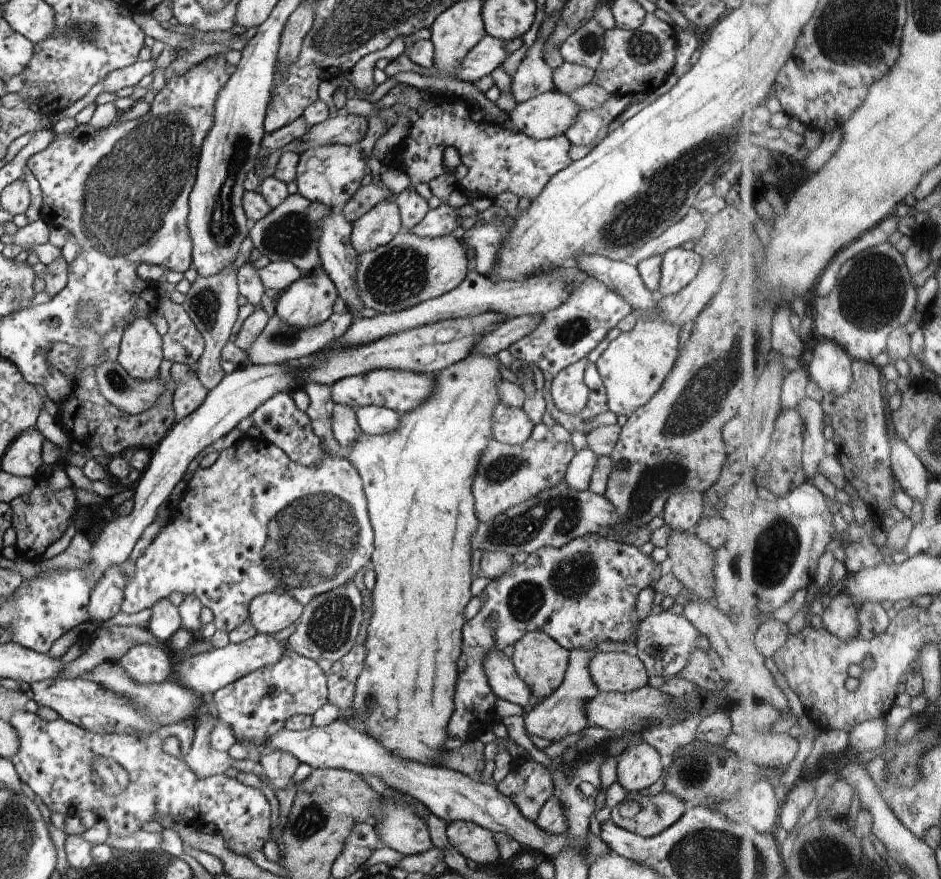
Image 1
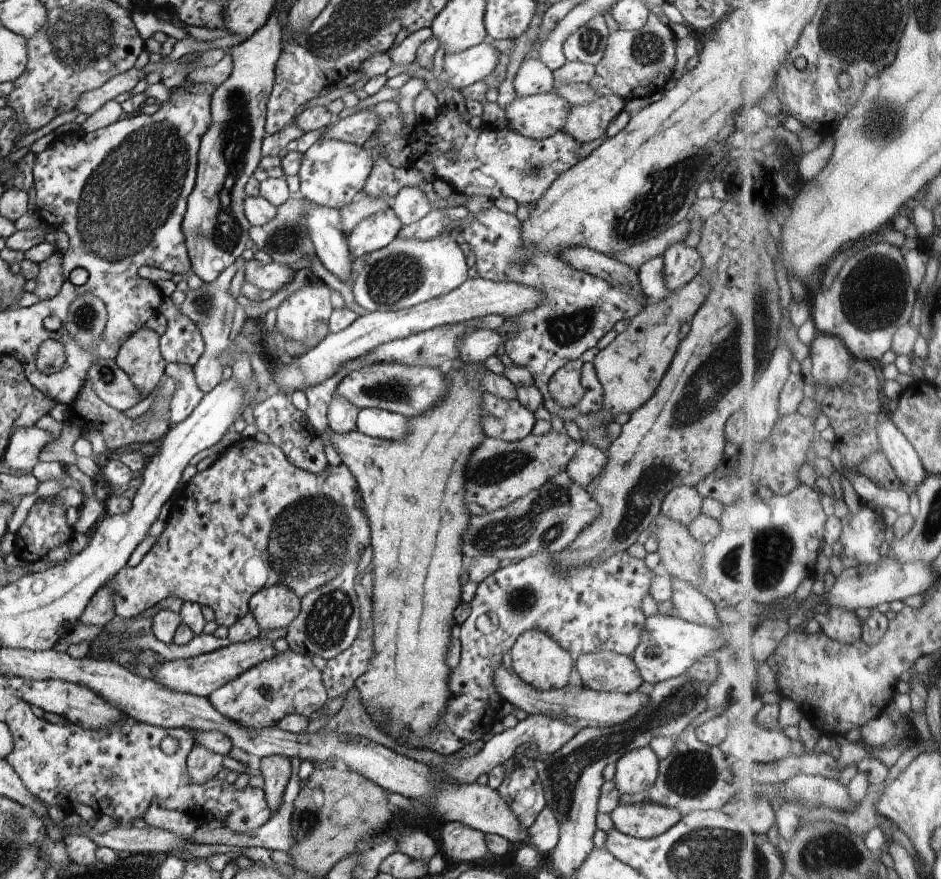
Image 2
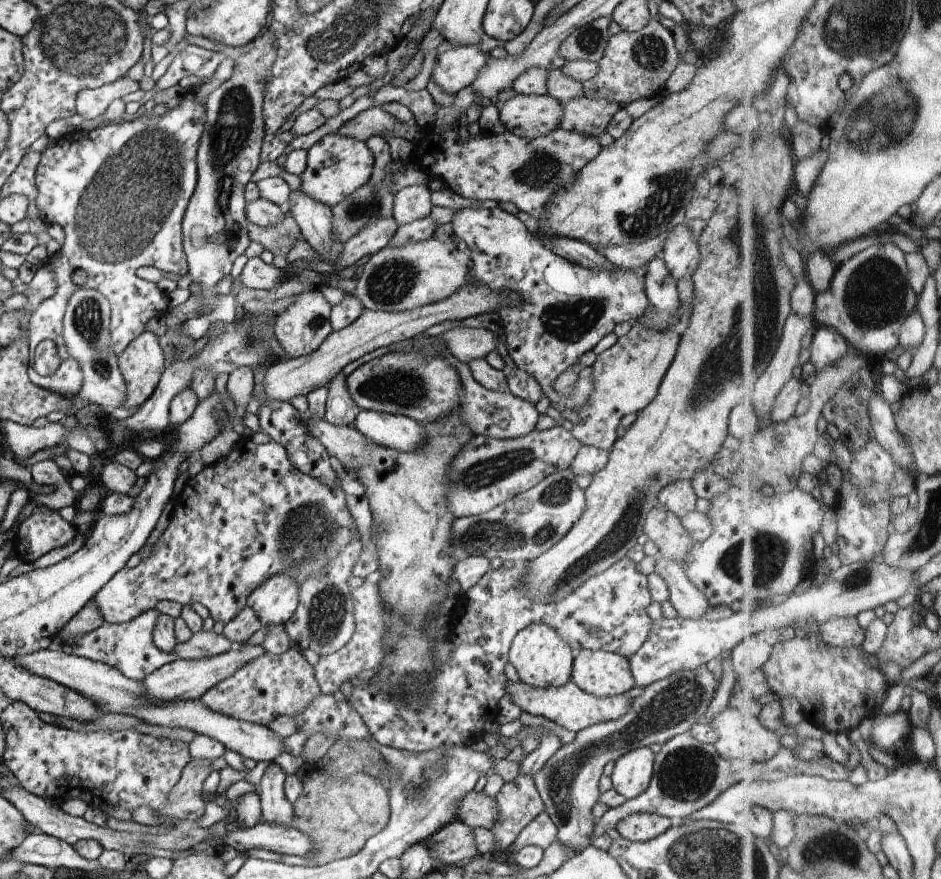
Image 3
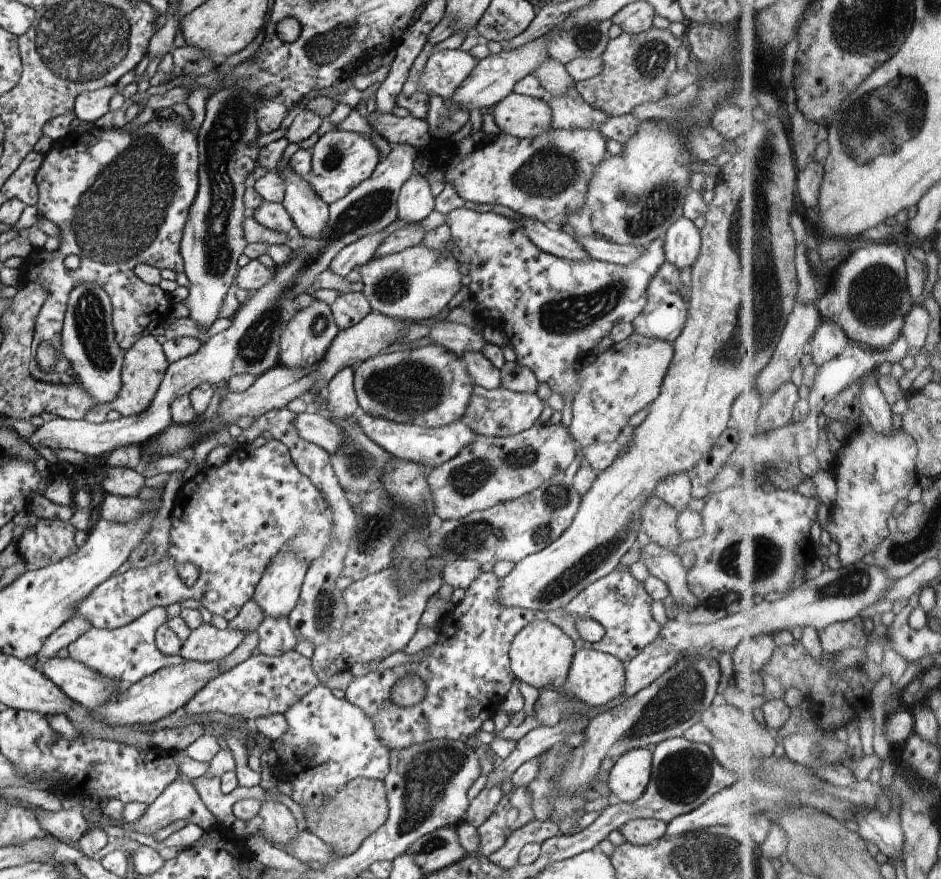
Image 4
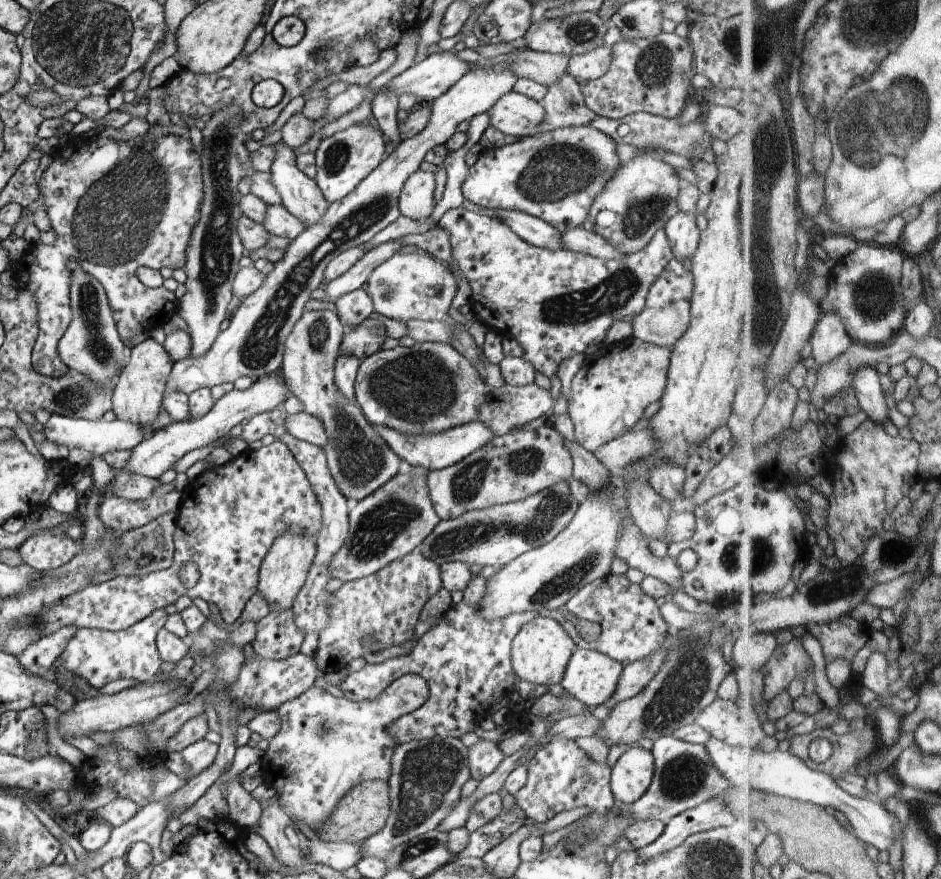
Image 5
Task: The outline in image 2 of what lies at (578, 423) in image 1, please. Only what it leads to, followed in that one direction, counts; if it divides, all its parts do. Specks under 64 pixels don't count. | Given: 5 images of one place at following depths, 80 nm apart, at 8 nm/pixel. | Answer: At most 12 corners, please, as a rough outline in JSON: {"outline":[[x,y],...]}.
{"outline":[[495,206],[456,231],[477,274],[543,290],[505,342],[564,422],[551,376],[648,303],[544,253],[521,254],[521,222]]}

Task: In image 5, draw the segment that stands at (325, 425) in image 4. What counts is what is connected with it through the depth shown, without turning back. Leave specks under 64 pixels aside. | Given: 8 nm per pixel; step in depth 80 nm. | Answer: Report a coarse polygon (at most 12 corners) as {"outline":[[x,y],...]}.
{"outline":[[304,411],[287,414],[290,436],[318,447],[328,442],[324,424]]}

